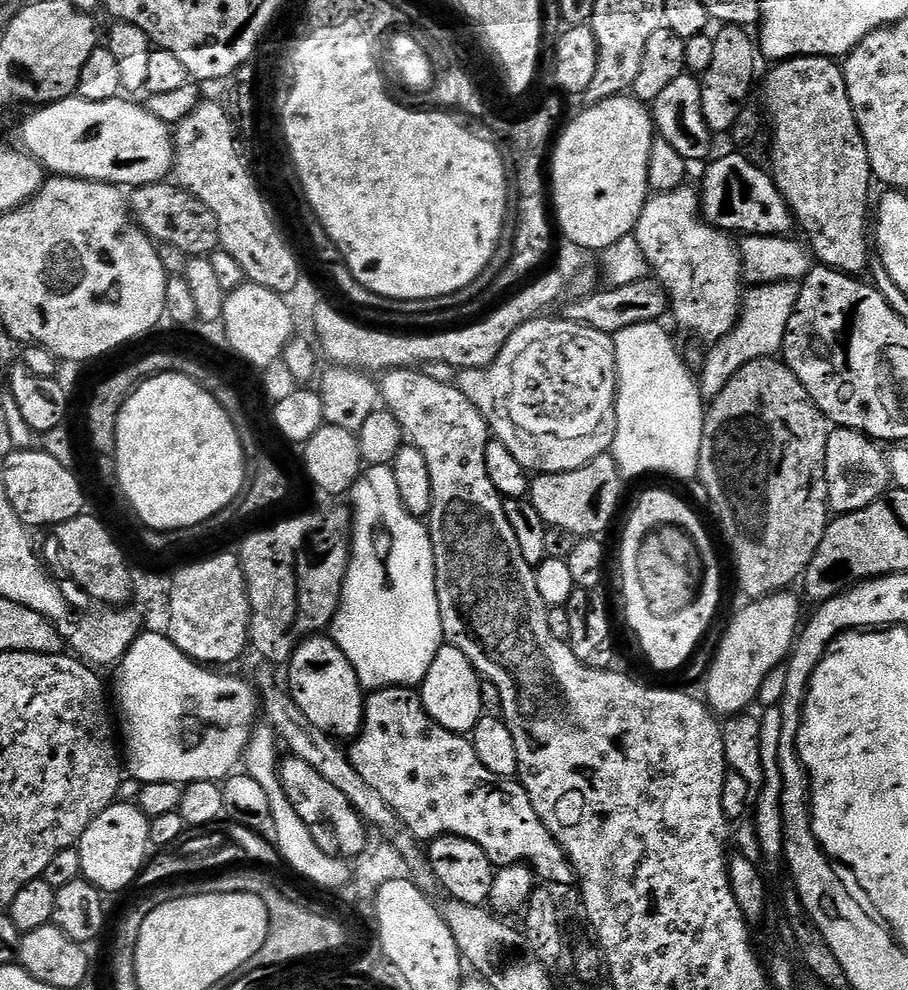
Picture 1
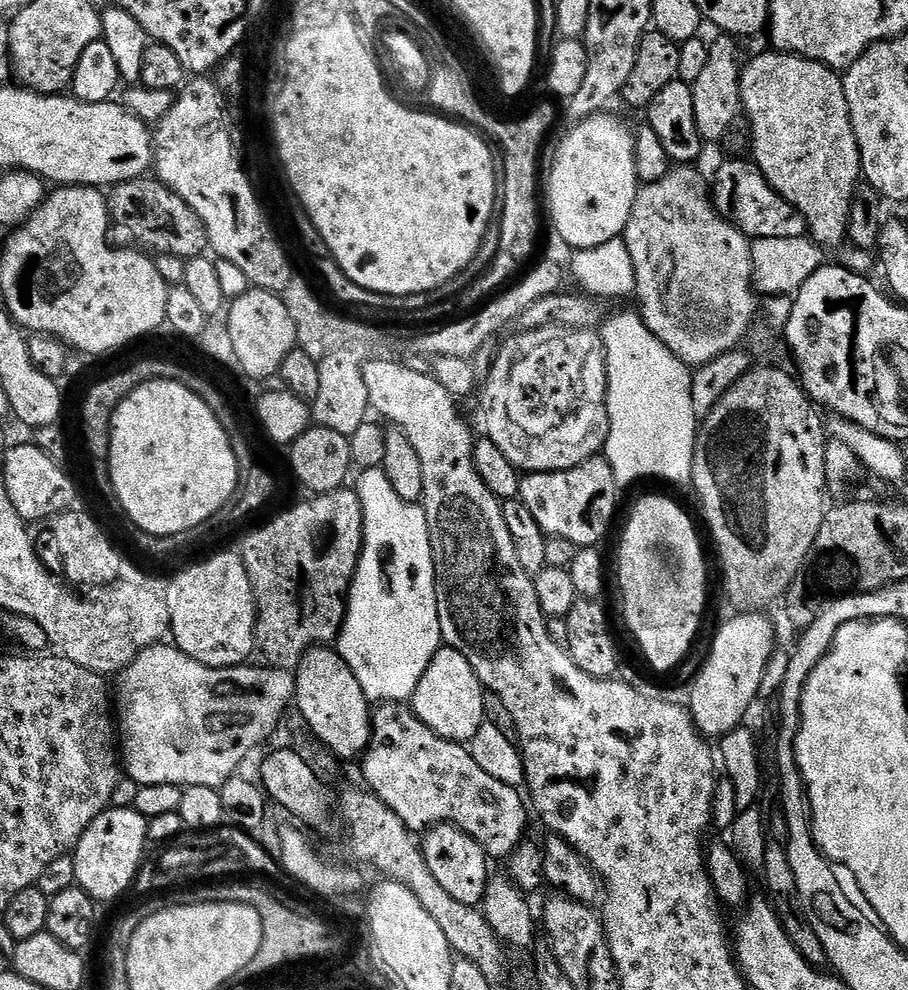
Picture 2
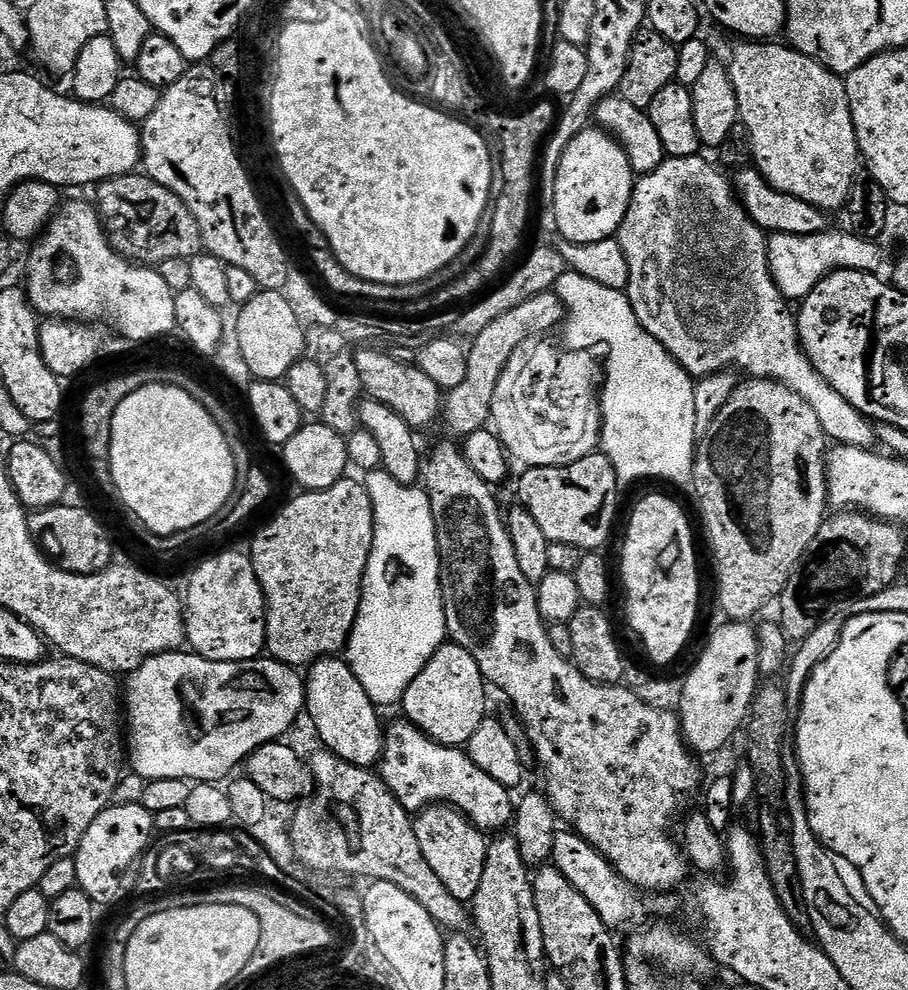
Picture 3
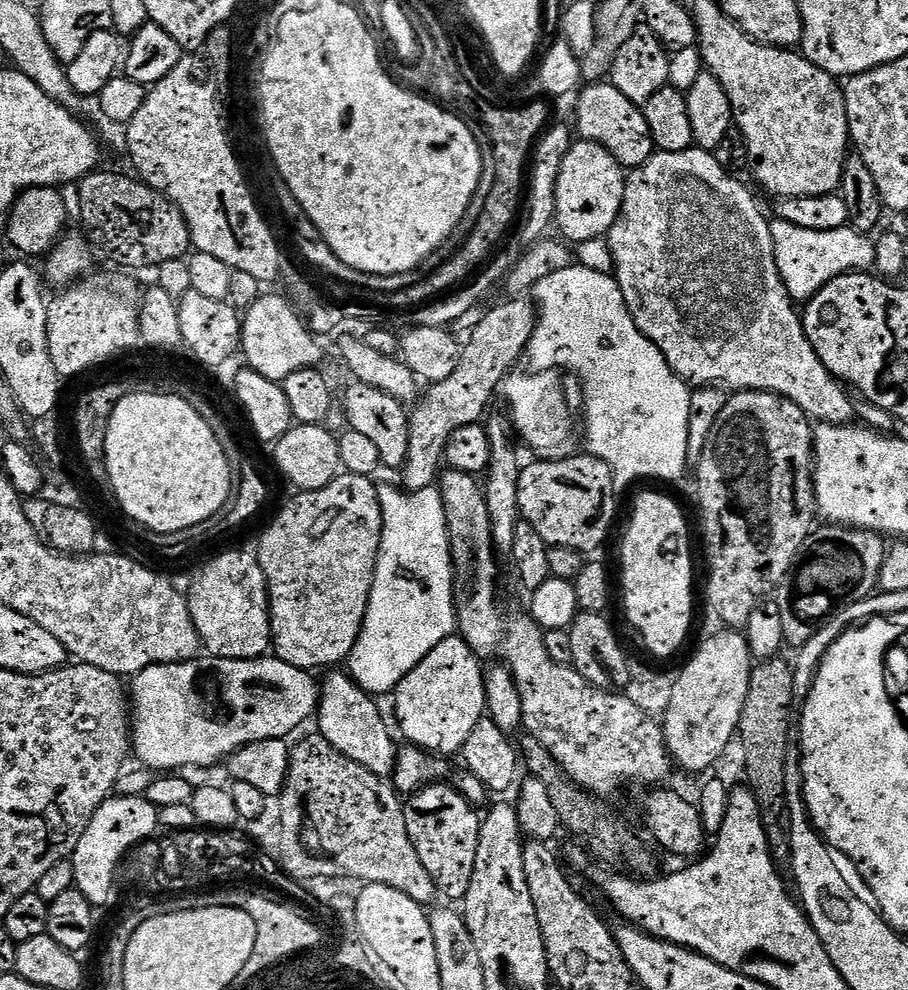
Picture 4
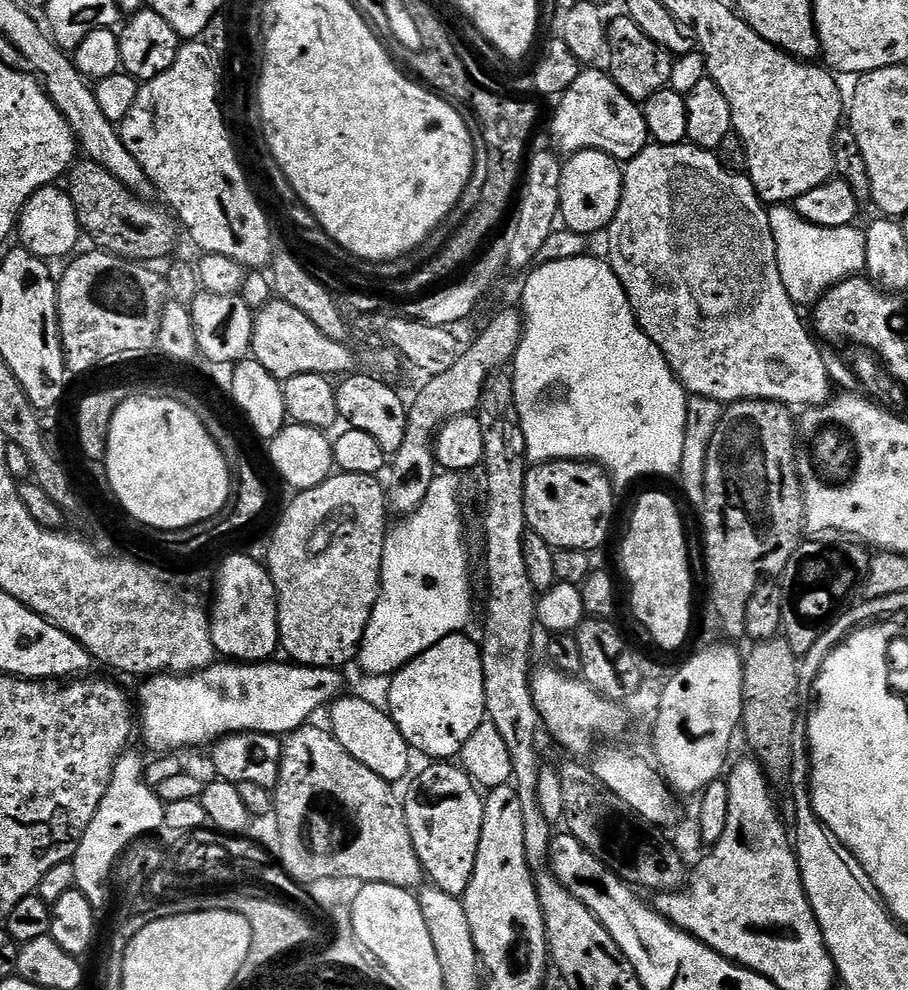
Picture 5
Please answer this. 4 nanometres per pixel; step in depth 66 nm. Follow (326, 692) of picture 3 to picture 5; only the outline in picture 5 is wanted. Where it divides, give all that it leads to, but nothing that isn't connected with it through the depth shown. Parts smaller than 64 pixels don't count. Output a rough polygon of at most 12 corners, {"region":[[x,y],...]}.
{"region":[[345,694],[332,735],[366,770],[397,782],[414,759],[381,705]]}

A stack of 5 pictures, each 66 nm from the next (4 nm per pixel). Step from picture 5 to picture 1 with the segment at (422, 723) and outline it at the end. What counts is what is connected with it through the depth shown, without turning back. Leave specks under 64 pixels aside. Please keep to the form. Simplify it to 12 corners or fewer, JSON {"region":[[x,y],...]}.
{"region":[[442,646],[420,703],[447,732],[471,733],[484,712],[481,677]]}

